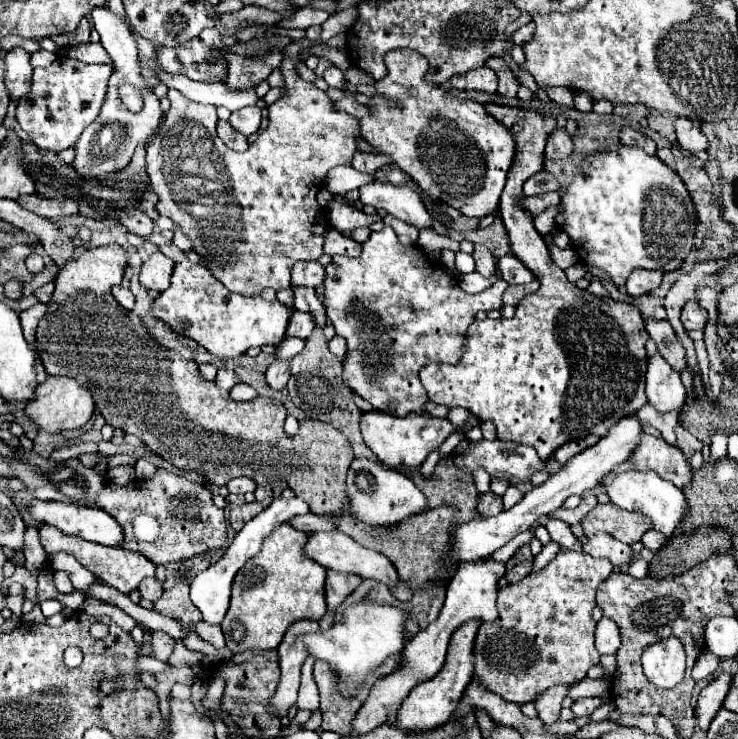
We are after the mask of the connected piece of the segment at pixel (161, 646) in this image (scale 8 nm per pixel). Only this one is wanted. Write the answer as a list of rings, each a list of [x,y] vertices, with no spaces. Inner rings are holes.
[[[153,631],[151,633],[151,657],[159,659],[159,661],[167,661],[171,651],[173,651],[173,639],[163,633],[163,631]]]

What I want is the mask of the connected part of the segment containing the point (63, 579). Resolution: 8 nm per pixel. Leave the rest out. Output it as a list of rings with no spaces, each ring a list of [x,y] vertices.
[[[53,571],[53,583],[55,583],[55,587],[57,587],[59,593],[71,593],[73,591],[69,575],[63,573],[63,571]]]

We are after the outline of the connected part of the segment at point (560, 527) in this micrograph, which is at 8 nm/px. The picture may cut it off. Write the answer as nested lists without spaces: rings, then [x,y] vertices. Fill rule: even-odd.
[[[547,517],[547,525],[545,527],[547,527],[551,539],[557,541],[561,547],[571,549],[571,551],[581,551],[581,543],[571,533],[571,529],[569,529],[567,523],[563,523],[561,519],[555,519],[555,517]]]

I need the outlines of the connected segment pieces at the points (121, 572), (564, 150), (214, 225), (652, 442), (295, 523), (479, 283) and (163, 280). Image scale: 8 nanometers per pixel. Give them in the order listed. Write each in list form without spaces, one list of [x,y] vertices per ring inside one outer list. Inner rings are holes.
[[[41,525],[39,527],[39,535],[41,535],[41,545],[45,547],[47,553],[57,553],[57,551],[67,551],[71,553],[83,567],[87,567],[99,581],[103,581],[105,585],[115,587],[121,593],[131,593],[133,589],[139,587],[139,583],[145,577],[153,577],[155,575],[155,565],[143,557],[137,551],[129,551],[129,549],[121,549],[121,547],[105,547],[105,545],[97,545],[97,543],[89,543],[81,537],[73,537],[67,533],[61,533],[57,527],[53,525]]]
[[[557,127],[553,133],[549,133],[549,141],[545,147],[545,157],[547,159],[563,159],[573,153],[573,141],[567,133],[567,129]]]
[[[303,39],[299,43],[291,43],[285,47],[285,53],[283,53],[283,63],[281,63],[281,71],[283,71],[283,77],[285,77],[285,95],[281,99],[277,99],[273,105],[269,105],[269,125],[265,131],[259,133],[259,137],[255,139],[255,143],[249,145],[247,153],[237,153],[229,147],[225,147],[225,143],[217,137],[217,109],[213,105],[199,105],[199,103],[193,103],[189,101],[187,97],[183,97],[177,89],[169,89],[169,101],[171,101],[171,109],[169,113],[165,115],[163,123],[161,123],[161,129],[153,135],[149,147],[147,147],[147,175],[149,175],[149,183],[151,183],[151,189],[157,193],[159,201],[157,201],[157,211],[161,215],[167,215],[171,217],[177,225],[181,225],[185,229],[185,235],[191,237],[195,243],[195,253],[205,257],[205,267],[233,293],[239,293],[239,295],[259,295],[265,287],[273,287],[275,291],[281,291],[281,289],[289,289],[291,287],[291,267],[295,261],[299,259],[307,259],[307,261],[315,261],[323,255],[323,235],[327,233],[329,229],[329,223],[327,223],[327,215],[325,215],[325,209],[321,209],[315,201],[315,195],[319,193],[319,189],[323,187],[323,181],[329,173],[329,169],[337,167],[337,165],[349,165],[351,163],[351,157],[353,153],[357,151],[357,145],[355,145],[355,139],[361,135],[359,133],[359,121],[347,113],[339,113],[335,111],[331,105],[331,99],[325,95],[325,91],[317,89],[313,83],[307,83],[303,81],[297,71],[295,71],[295,61],[299,59],[299,51],[311,47],[313,43],[309,43],[309,39]]]
[[[643,433],[629,461],[633,461],[637,469],[653,469],[657,475],[669,479],[679,489],[691,481],[691,467],[685,461],[683,453],[677,447],[667,445],[661,437]]]
[[[307,513],[307,515],[297,515],[293,519],[287,521],[293,529],[297,531],[331,531],[335,529],[333,523],[329,523],[327,517],[317,517],[315,513]]]
[[[477,271],[475,273],[469,273],[469,275],[463,275],[461,277],[461,289],[463,291],[467,291],[467,293],[477,293],[477,291],[483,291],[483,289],[487,289],[487,287],[491,287],[491,285],[495,285],[497,281],[501,279],[501,273],[497,271],[493,277],[481,277]]]
[[[155,253],[155,255],[151,255],[149,261],[145,261],[141,265],[139,283],[147,289],[165,291],[169,287],[171,273],[173,273],[173,259],[165,257],[163,253]]]

